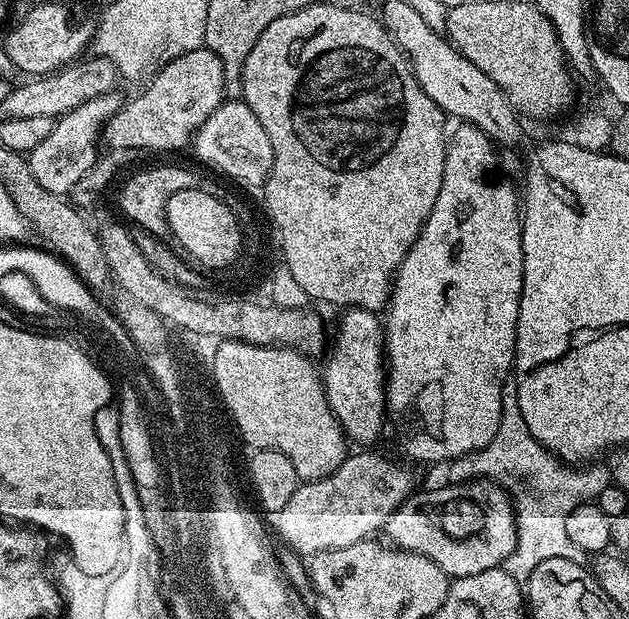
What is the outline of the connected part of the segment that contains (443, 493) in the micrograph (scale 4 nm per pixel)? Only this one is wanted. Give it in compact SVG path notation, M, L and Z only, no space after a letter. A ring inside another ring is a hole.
M476 479L473 481L465 481L461 485L453 485L450 483L443 483L440 489L427 489L424 493L420 491L412 492L411 496L407 500L399 504L399 508L394 509L389 515L387 524L385 526L385 534L387 533L386 540L390 542L396 549L408 549L410 553L420 553L425 555L425 559L433 559L433 563L437 563L437 567L441 567L441 571L447 573L448 578L454 579L456 577L468 577L469 575L481 575L481 571L486 569L500 568L506 562L507 556L515 550L515 544L517 543L517 527L515 526L515 506L507 492L495 482L486 479ZM467 516L471 516L475 520L476 529L472 533L467 533L464 537L459 537L459 524L466 519Z

